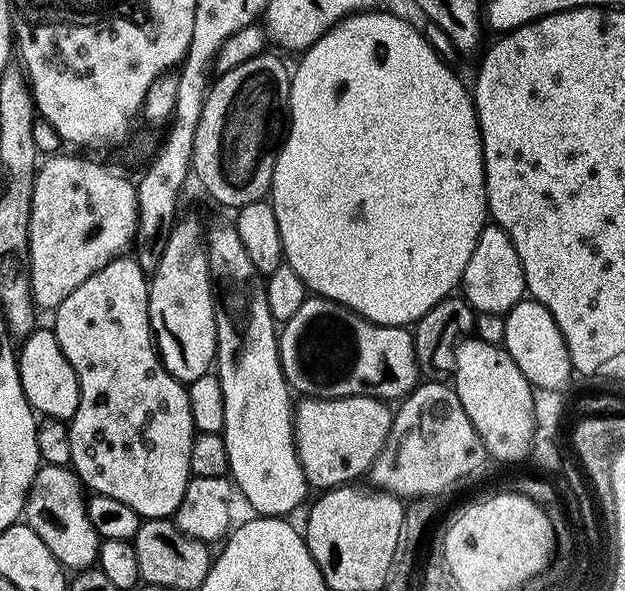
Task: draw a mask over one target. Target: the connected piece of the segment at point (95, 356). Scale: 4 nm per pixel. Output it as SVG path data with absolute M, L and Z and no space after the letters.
M120 257L109 260L100 271L93 273L93 277L81 281L81 285L77 285L77 289L73 289L69 293L69 297L65 297L65 301L61 301L61 305L54 308L53 311L53 315L55 315L55 324L53 324L55 336L69 361L69 365L73 365L79 382L77 413L69 421L71 444L73 445L71 467L75 474L79 476L79 482L88 492L113 497L116 501L121 501L121 505L129 505L129 509L133 509L139 514L140 520L171 519L176 509L181 505L181 497L185 497L187 483L193 477L189 465L189 453L193 449L193 441L197 432L193 425L193 413L189 409L186 386L180 383L178 379L174 379L165 369L162 359L159 358L155 337L151 333L149 297L147 296L149 290L148 276L144 275L135 257L127 258Z

